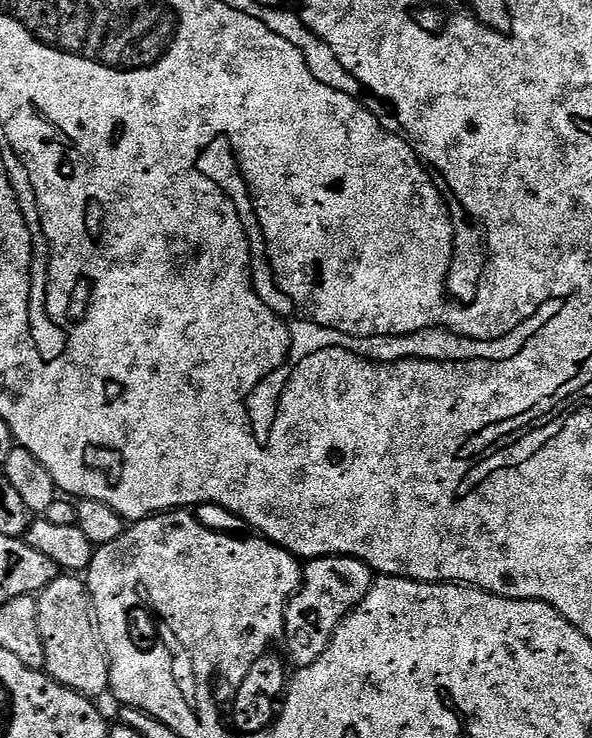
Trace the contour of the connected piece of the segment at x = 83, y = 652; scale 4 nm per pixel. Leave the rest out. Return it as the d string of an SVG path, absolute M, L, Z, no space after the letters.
M76 574L57 575L54 582L50 582L38 594L38 630L42 630L42 646L44 647L44 668L47 675L64 688L74 690L78 694L89 698L97 698L103 692L109 691L108 686L108 658L100 634L96 631L96 621L92 611L92 597L88 594L87 583Z

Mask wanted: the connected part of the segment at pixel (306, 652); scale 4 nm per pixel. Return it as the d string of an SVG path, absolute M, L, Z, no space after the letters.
M319 556L303 565L300 587L292 593L284 610L282 637L297 669L309 668L323 654L336 627L366 598L373 583L372 569L353 556Z

